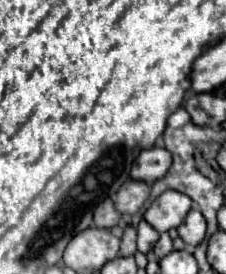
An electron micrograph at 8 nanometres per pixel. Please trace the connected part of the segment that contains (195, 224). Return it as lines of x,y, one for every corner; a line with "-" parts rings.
194,206
190,210
190,214
186,216
186,220
178,226
178,236
192,246
198,246
204,236
206,236
206,220
202,216
202,212
198,210
198,206

